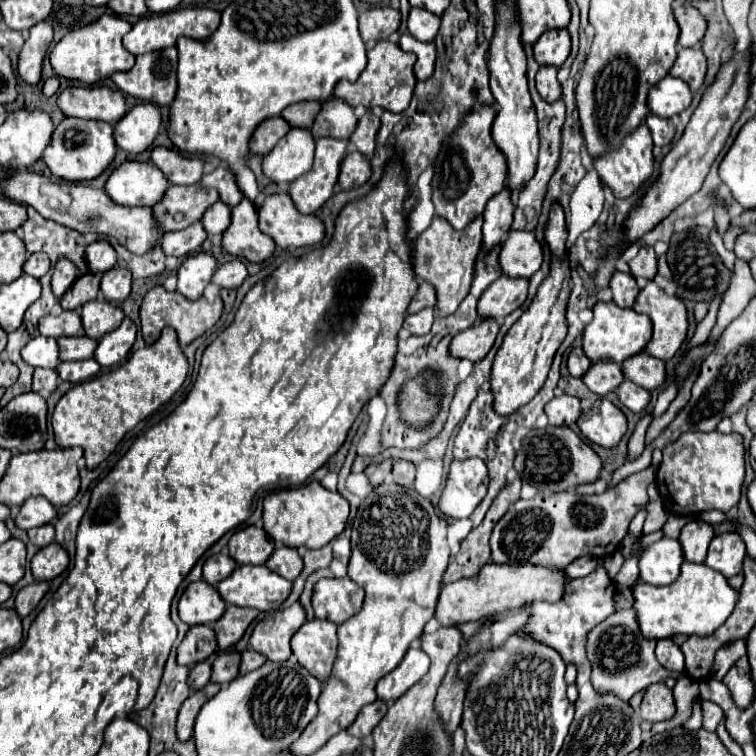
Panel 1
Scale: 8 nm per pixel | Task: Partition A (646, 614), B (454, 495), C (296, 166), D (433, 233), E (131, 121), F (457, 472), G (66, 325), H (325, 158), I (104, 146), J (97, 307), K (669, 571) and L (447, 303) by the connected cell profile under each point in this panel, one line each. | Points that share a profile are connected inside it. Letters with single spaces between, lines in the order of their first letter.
A
B F
C
D L
E
G
H
I
J
K

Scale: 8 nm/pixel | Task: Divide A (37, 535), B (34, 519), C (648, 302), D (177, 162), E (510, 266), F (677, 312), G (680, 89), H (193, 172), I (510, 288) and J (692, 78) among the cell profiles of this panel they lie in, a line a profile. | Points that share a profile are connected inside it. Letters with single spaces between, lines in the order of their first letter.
A
B
C F
D H
E
G
I
J

